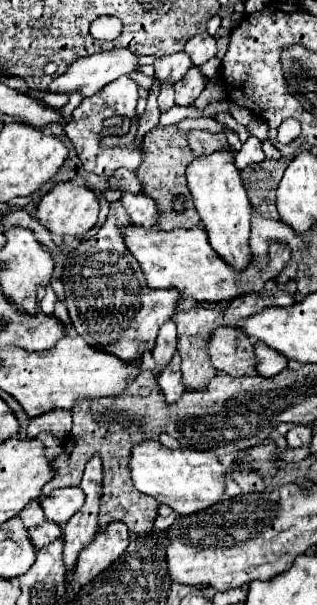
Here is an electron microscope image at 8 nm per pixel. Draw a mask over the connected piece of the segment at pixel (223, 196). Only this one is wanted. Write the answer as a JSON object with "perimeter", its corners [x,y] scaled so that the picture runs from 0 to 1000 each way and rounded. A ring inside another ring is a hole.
{"perimeter":[[[694,250],[694,253],[669,253],[662,260],[625,260],[599,269],[587,293],[593,293],[593,312],[612,326],[612,342],[644,369],[669,412],[726,441],[738,438],[738,445],[776,445],[795,425],[789,405],[782,405],[795,345],[757,296],[757,283],[738,273],[738,253]]]}

